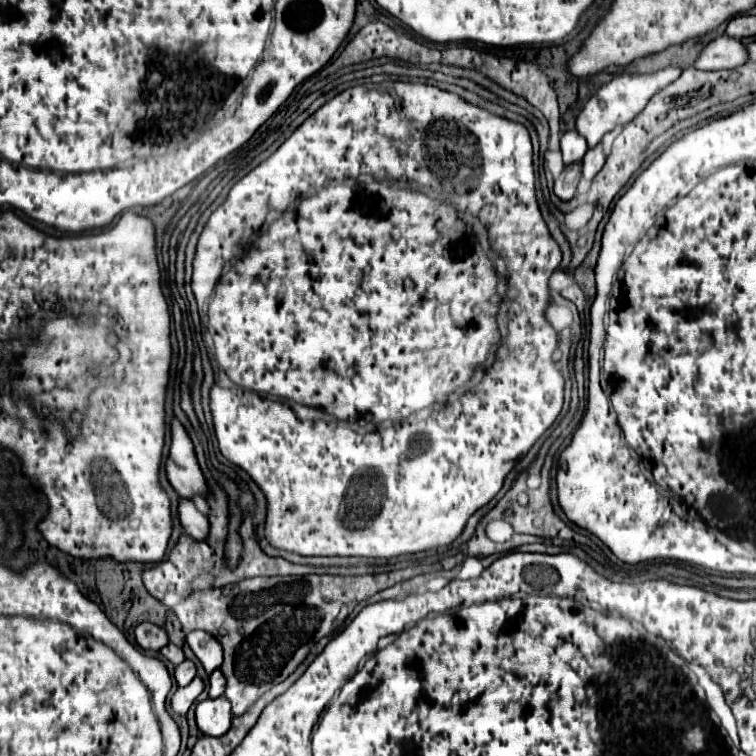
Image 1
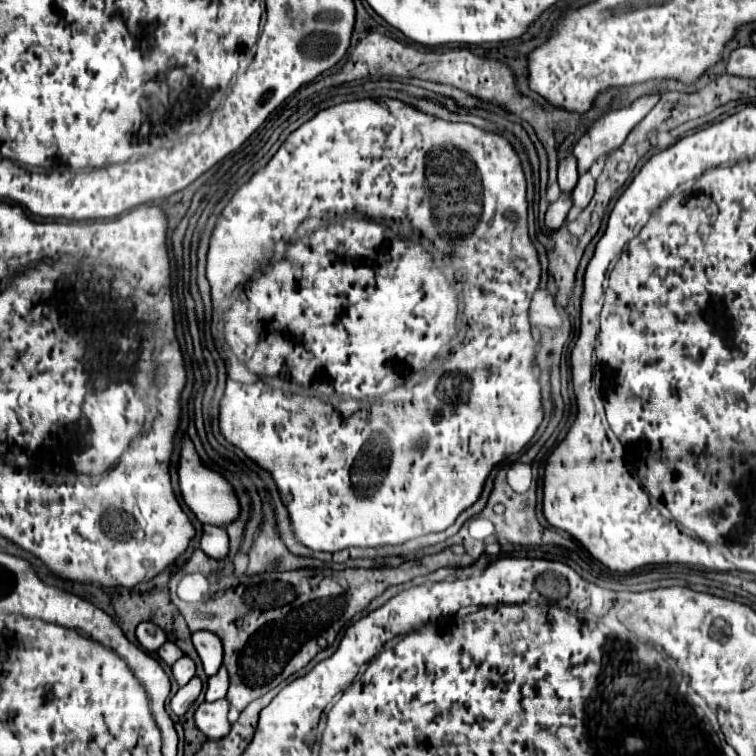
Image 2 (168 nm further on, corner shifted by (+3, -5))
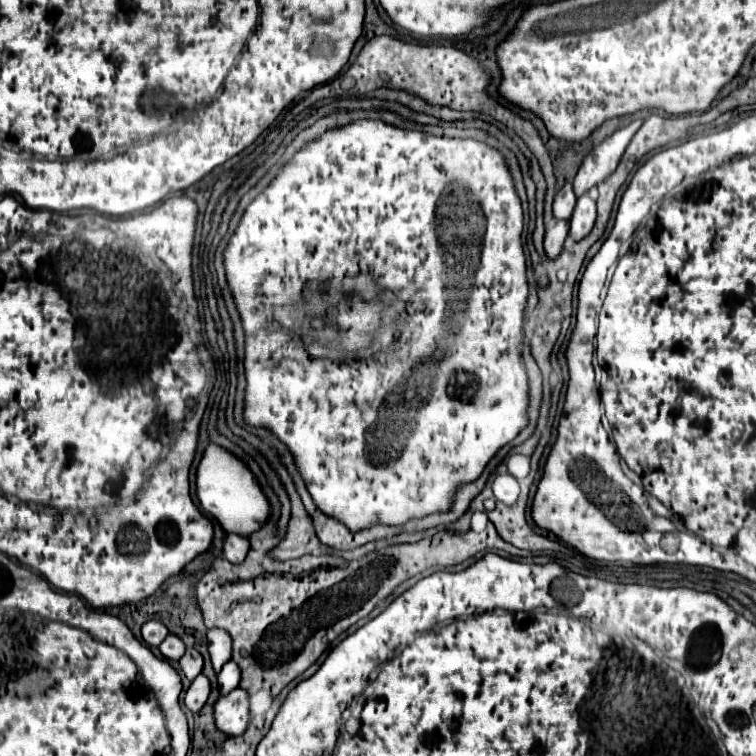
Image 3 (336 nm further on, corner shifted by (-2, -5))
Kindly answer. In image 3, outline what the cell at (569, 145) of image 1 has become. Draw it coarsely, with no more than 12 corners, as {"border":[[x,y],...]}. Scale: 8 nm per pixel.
{"border":[[565,183],[555,195],[555,219],[569,221],[577,197]]}

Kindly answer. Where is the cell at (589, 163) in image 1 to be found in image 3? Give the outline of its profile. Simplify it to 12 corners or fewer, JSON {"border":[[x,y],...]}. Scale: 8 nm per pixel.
{"border":[[589,193],[577,199],[569,219],[575,241],[595,223],[595,201]]}

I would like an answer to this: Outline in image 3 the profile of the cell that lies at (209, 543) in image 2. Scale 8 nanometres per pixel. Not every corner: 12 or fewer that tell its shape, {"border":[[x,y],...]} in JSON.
{"border":[[237,533],[223,539],[223,557],[241,563],[249,551],[249,539]]}

